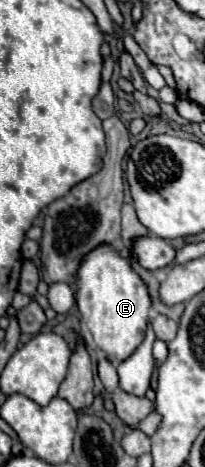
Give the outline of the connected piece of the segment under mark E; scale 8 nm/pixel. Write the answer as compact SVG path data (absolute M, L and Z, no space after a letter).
M97 250L85 258L81 274L77 274L75 300L81 318L85 320L93 342L111 360L123 362L129 358L145 338L151 298L143 280L133 272L127 258L119 250Z

